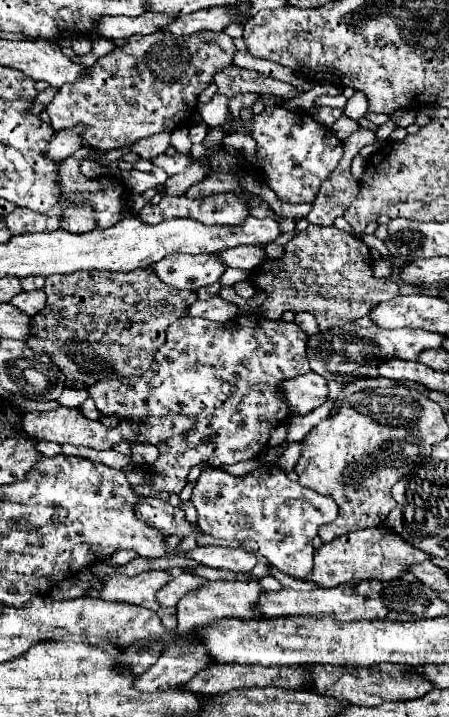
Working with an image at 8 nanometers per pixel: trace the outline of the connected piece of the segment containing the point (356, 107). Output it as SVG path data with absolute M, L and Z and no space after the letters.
M356 92L344 108L344 116L352 116L352 120L358 120L366 114L366 96L362 96L362 92Z

